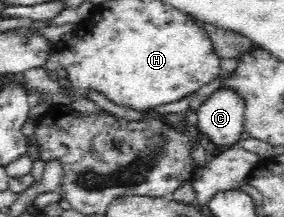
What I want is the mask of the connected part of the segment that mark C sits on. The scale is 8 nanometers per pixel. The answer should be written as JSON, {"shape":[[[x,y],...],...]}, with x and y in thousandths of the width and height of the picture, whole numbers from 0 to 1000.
{"shape":[[[761,415],[697,502],[694,581],[743,645],[729,737],[690,779],[722,779],[743,728],[838,673],[849,645],[856,475],[810,419]]]}

